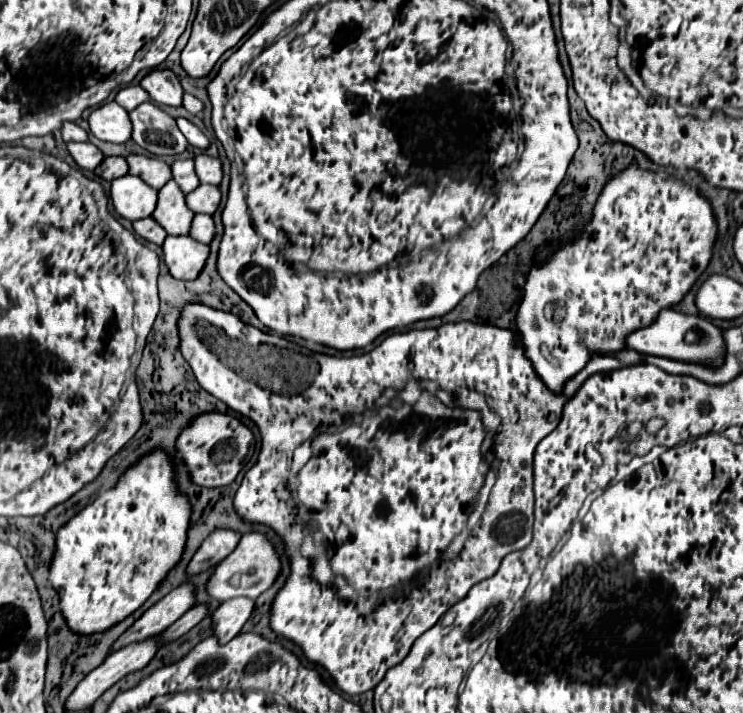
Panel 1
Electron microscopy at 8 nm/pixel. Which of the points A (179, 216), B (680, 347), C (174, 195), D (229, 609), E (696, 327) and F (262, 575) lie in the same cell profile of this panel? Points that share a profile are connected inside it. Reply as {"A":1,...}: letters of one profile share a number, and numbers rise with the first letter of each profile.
{"A":1,"B":2,"C":1,"D":3,"E":2,"F":4}

